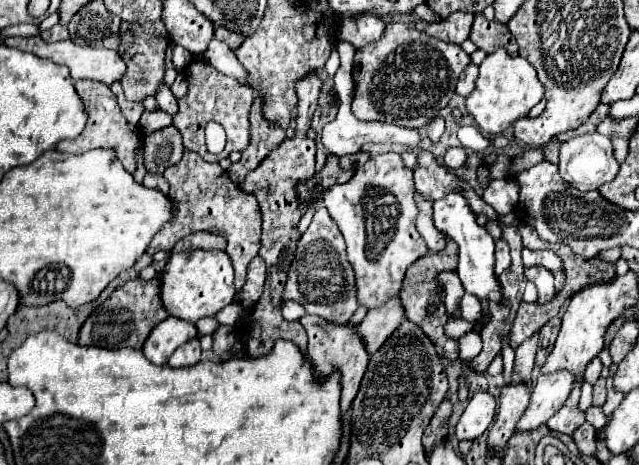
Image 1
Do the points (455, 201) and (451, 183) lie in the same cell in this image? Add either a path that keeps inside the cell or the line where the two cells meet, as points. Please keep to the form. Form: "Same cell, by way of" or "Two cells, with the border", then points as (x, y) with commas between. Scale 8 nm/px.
Two cells, with the border (432, 204), (448, 195), (452, 190), (460, 190), (466, 196), (471, 210), (477, 215)

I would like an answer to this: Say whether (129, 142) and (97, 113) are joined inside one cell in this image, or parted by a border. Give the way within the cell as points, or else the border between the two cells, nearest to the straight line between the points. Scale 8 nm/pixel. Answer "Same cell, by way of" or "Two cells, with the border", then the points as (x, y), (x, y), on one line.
Same cell, by way of (112, 127)

